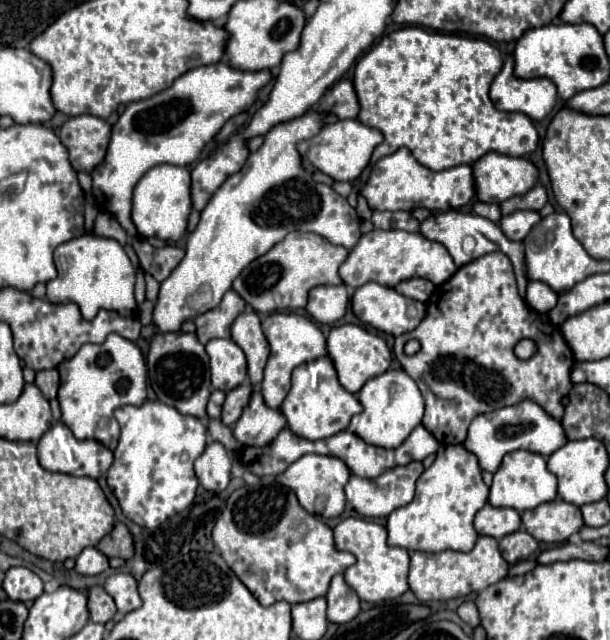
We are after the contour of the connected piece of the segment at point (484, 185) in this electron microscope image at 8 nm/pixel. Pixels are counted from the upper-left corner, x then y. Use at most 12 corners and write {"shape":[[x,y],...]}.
{"shape":[[487,153],[471,165],[475,197],[503,203],[537,183],[525,157]]}

